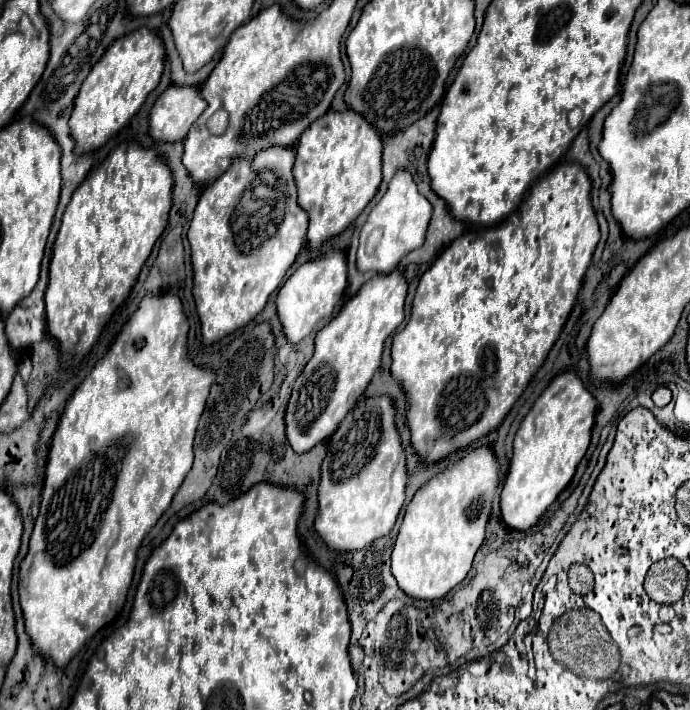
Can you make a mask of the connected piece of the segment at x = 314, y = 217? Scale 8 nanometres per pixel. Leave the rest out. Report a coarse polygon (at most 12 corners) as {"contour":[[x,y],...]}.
{"contour":[[328,110],[296,144],[298,204],[318,250],[374,198],[382,138]]}

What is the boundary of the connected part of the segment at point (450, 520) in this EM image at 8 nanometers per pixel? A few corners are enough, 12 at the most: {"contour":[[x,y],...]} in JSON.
{"contour":[[488,446],[406,508],[392,574],[438,600],[470,572],[498,488]]}

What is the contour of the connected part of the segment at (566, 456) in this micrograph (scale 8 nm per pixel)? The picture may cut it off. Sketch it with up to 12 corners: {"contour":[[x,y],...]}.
{"contour":[[558,374],[516,432],[500,496],[532,528],[590,446],[598,400]]}

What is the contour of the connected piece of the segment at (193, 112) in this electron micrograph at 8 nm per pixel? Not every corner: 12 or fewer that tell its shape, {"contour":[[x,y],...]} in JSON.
{"contour":[[196,86],[166,88],[150,110],[150,134],[186,138],[206,110]]}

